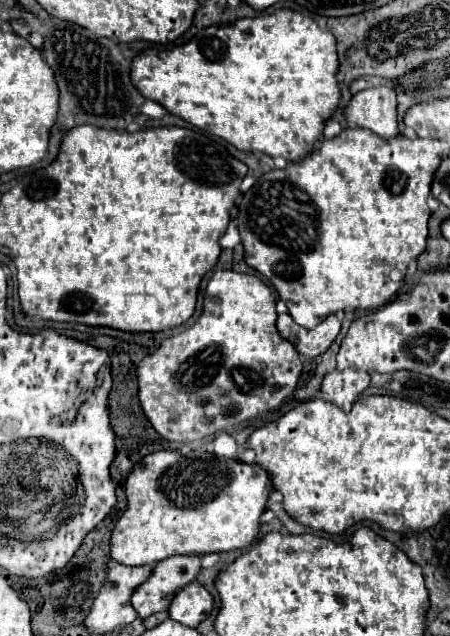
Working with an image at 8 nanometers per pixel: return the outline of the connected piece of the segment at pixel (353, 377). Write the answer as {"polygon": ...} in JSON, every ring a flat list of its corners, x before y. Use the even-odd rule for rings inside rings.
{"polygon":[[332,369,324,375,320,391,334,405,338,405,344,411,350,411,368,385,370,385,370,375,366,371]]}

